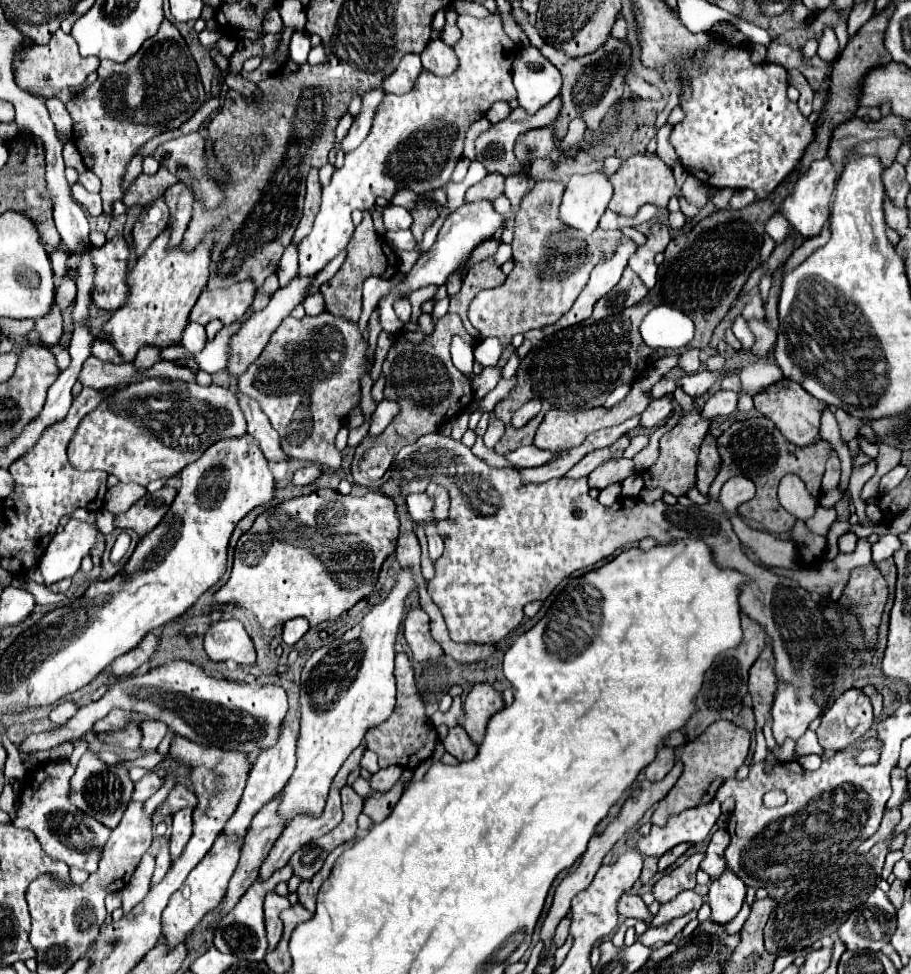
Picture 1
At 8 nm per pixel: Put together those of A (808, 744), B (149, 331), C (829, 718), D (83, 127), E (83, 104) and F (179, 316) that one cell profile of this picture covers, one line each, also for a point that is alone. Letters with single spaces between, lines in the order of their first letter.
A
B F
C
D E

